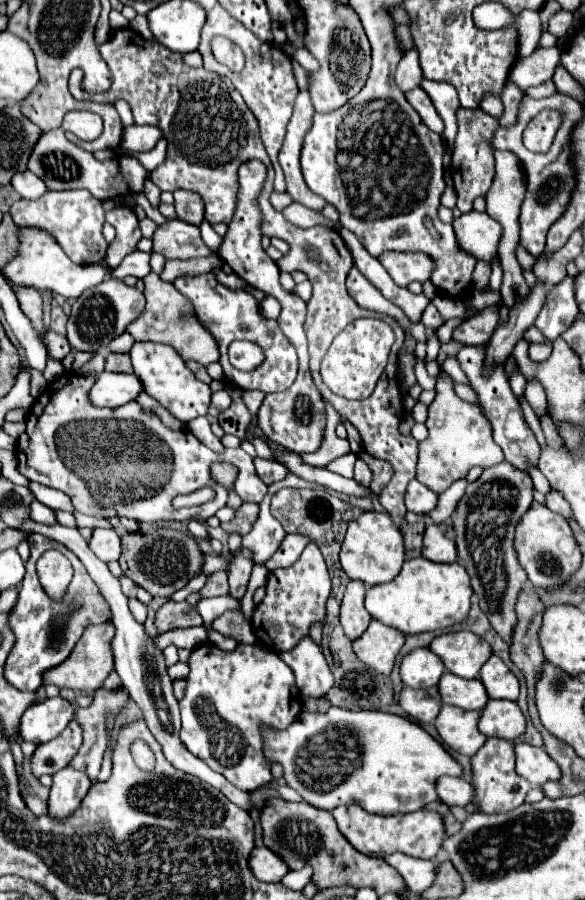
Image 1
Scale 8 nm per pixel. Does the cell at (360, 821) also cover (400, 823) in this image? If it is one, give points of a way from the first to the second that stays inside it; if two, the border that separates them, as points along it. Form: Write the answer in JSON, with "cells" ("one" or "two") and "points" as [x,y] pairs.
{"cells":"one","points":[[380,833]]}

